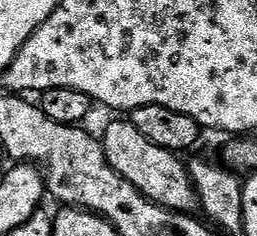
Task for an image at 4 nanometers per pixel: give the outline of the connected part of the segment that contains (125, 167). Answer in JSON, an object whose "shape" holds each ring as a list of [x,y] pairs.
{"shape":[[[117,119],[121,120],[111,121],[106,126],[105,133],[100,133],[99,136],[100,142],[107,154],[107,162],[119,175],[127,178],[127,182],[135,185],[153,204],[157,204],[161,208],[169,208],[173,212],[192,213],[194,211],[192,208],[196,209],[198,207],[197,192],[193,188],[193,179],[189,176],[186,161],[176,152],[168,152],[151,142],[147,142],[147,138],[143,138],[143,134],[139,134],[139,130],[135,130],[132,119]]]}

